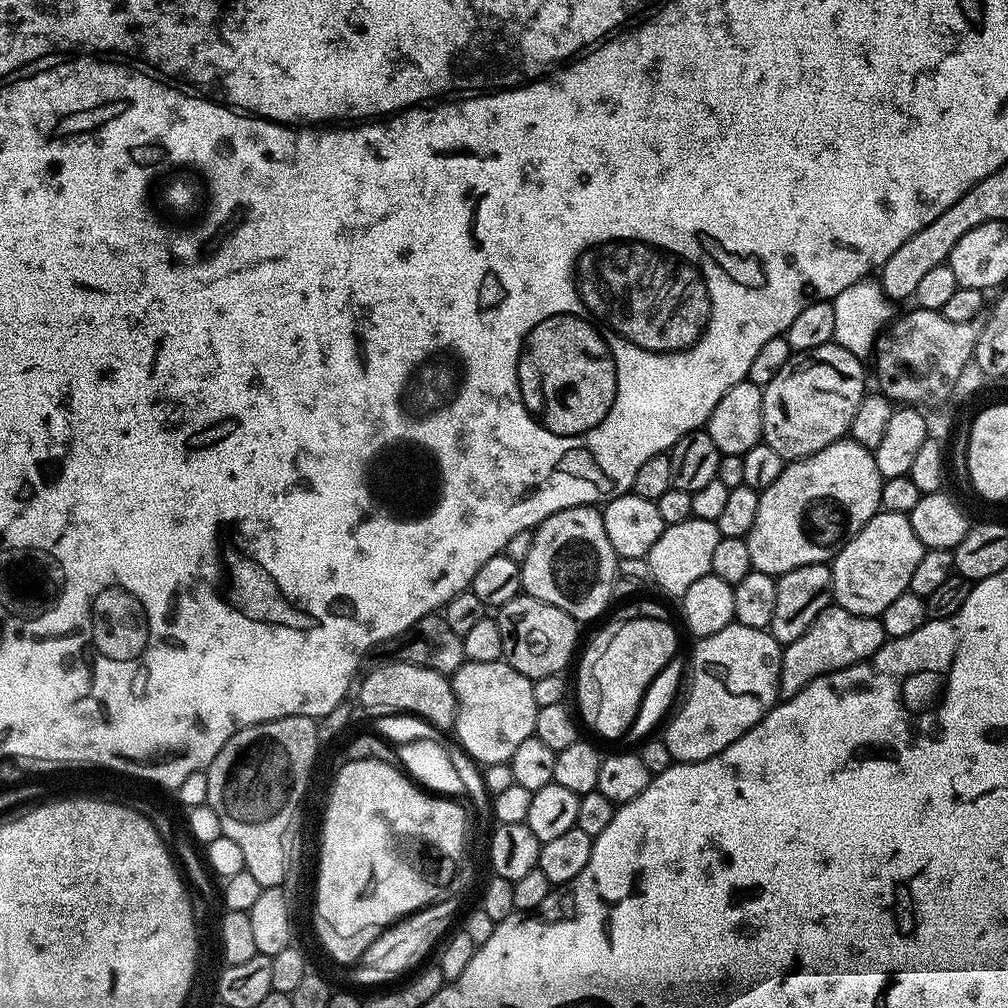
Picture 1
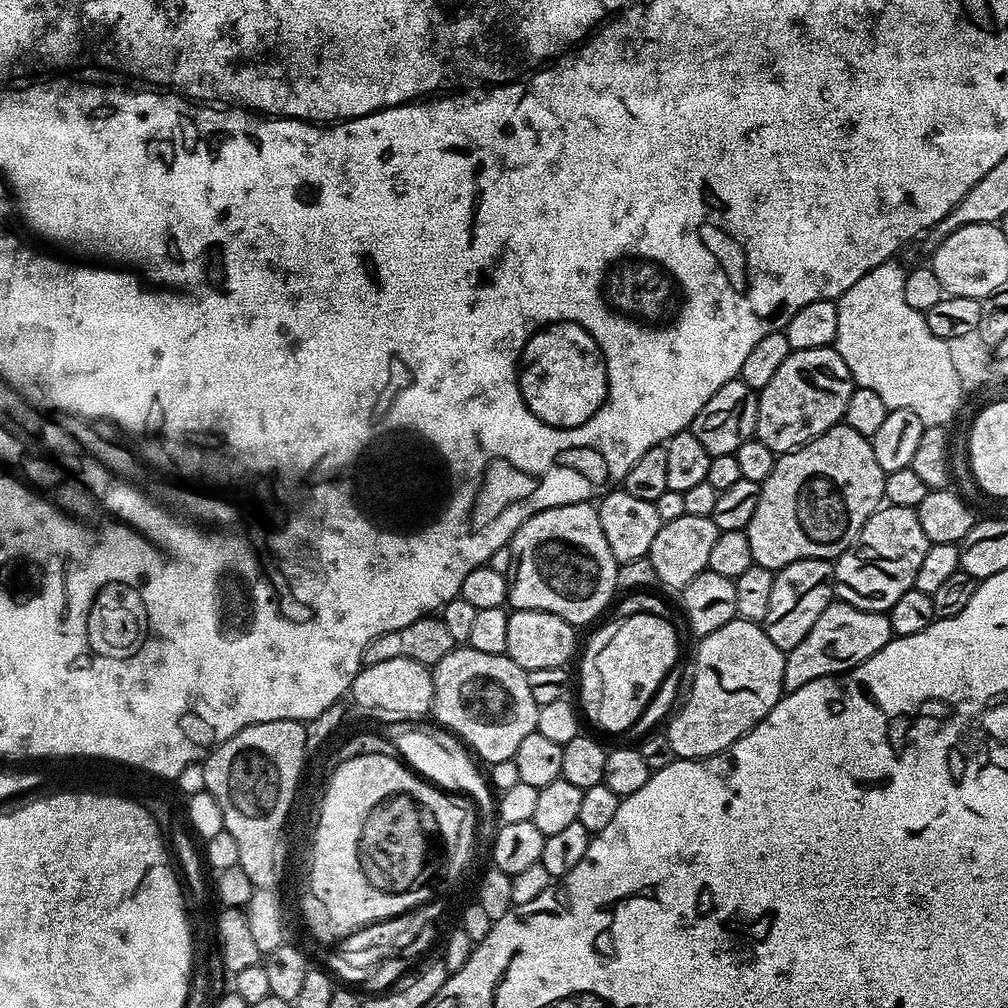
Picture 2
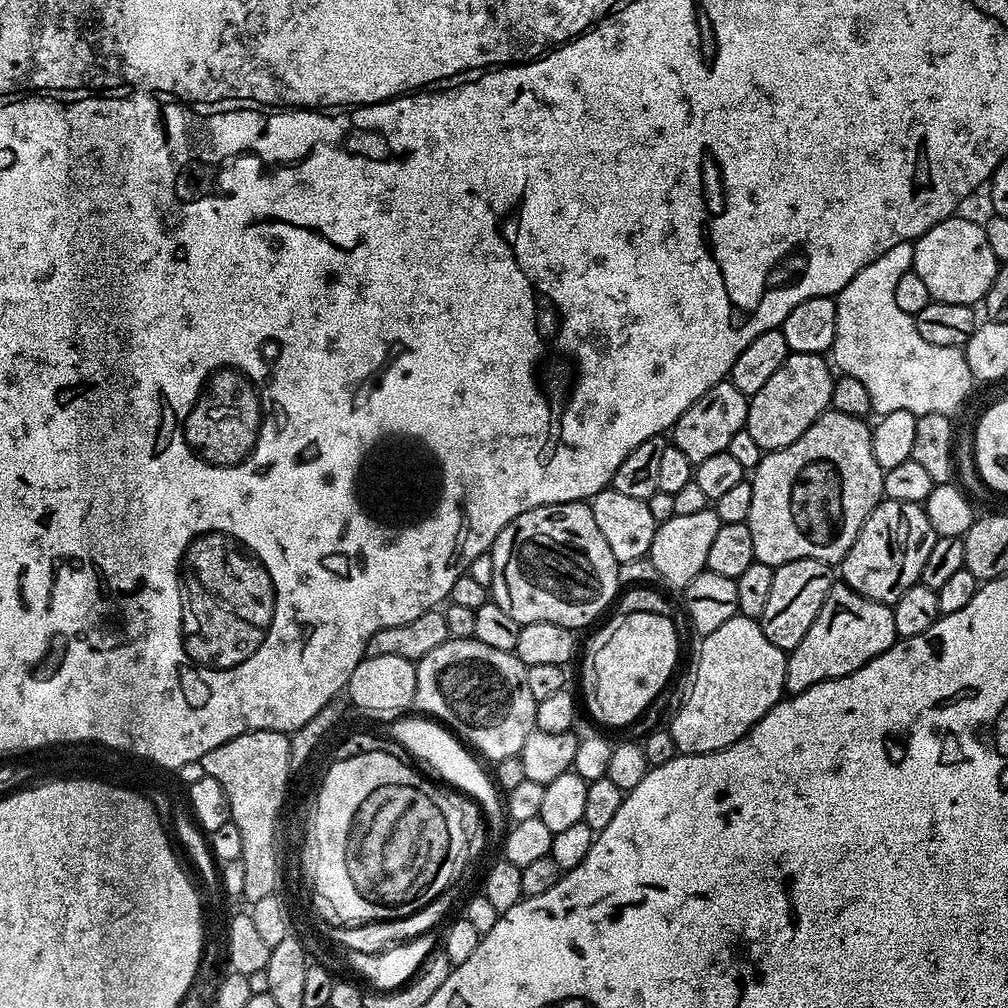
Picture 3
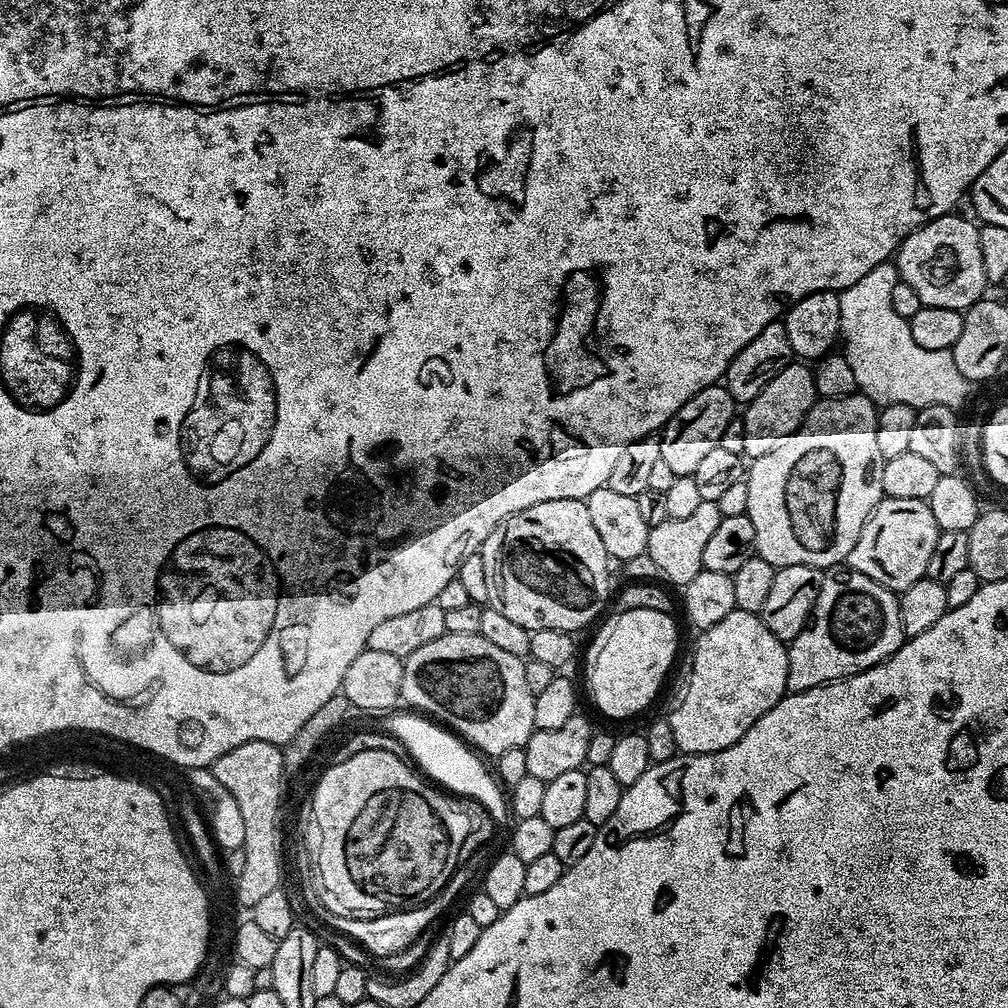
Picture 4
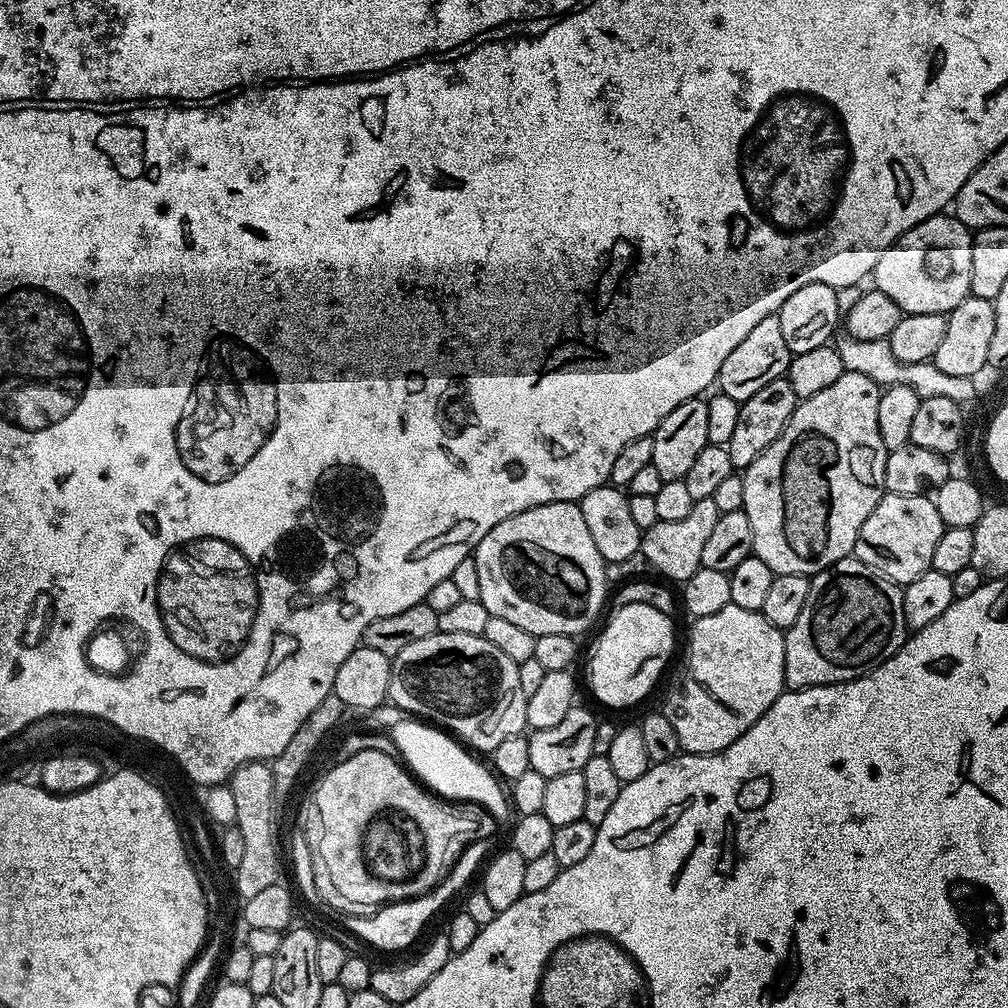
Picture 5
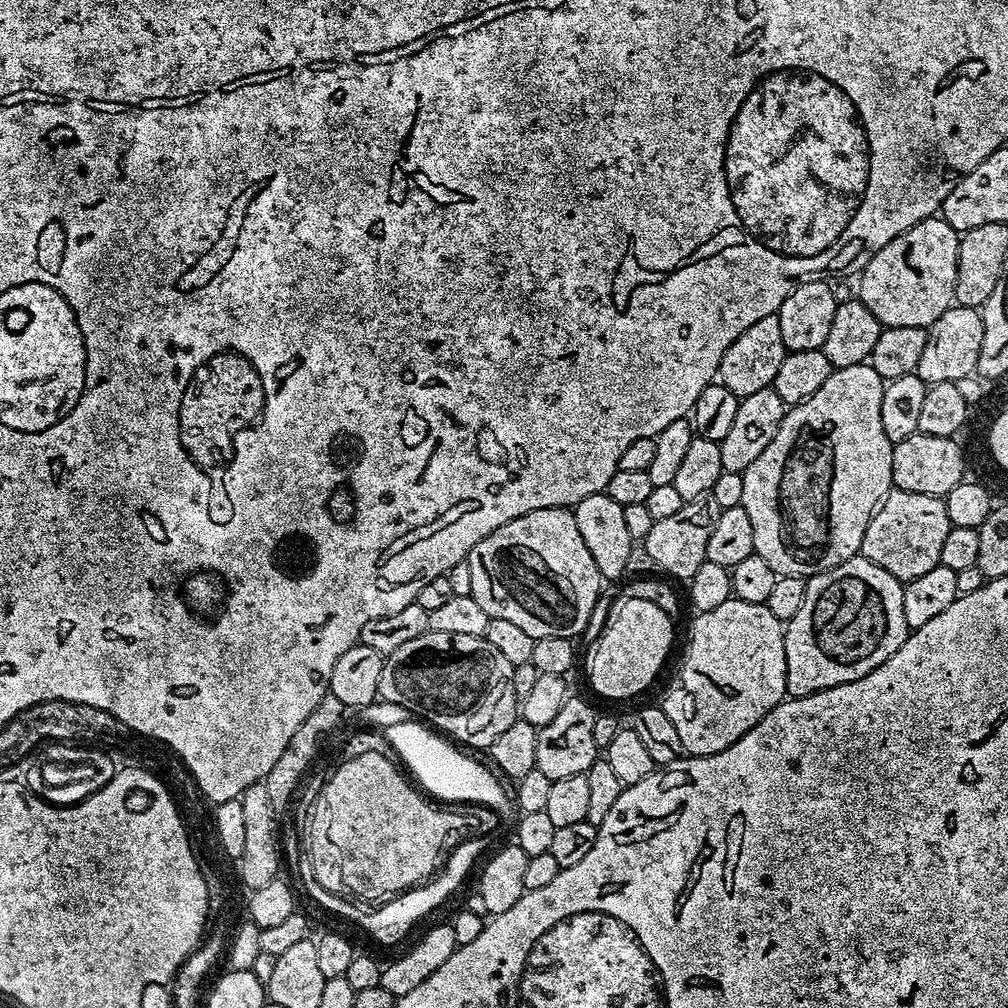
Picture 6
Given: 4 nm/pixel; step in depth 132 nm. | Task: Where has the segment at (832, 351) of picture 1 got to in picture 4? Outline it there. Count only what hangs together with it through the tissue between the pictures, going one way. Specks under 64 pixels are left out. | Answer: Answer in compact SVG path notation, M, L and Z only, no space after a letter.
M793 362L782 370L782 374L774 374L770 382L753 400L747 401L742 412L744 422L743 455L749 461L762 458L762 454L770 454L774 446L782 438L786 438L795 428L799 428L808 417L808 411L816 404L816 378L813 369L804 362Z

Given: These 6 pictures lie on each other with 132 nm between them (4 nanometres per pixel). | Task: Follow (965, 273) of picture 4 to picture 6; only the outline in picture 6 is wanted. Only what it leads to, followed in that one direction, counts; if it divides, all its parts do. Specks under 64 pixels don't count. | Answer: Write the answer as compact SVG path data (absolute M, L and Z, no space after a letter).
M929 218L918 222L910 230L898 234L882 250L878 250L863 265L860 276L860 292L858 298L878 318L884 328L894 326L918 326L928 328L948 308L953 307L956 299L956 275L958 274L958 250L961 233L955 232L942 218Z

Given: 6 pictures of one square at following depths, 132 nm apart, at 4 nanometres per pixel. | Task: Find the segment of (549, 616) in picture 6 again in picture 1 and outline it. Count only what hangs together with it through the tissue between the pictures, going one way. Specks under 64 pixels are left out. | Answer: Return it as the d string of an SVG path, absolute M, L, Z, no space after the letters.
M596 506L567 508L536 525L531 537L530 550L526 558L519 561L523 595L533 596L542 602L550 602L550 606L566 610L566 614L573 616L577 622L598 619L607 610L608 603L613 603L612 583L618 559L614 546L610 546L610 538L606 538L603 511Z

